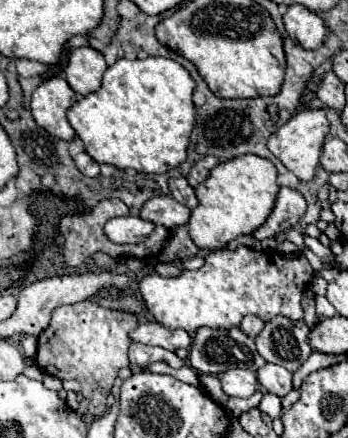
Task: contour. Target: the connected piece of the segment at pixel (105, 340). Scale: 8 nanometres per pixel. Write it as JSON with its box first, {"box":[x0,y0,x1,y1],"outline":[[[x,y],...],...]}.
{"box":[37,301,137,417],"outline":[[[81,301],[75,305],[63,305],[53,311],[49,327],[39,335],[37,345],[37,365],[59,377],[75,379],[81,383],[81,393],[91,401],[89,413],[101,417],[107,411],[107,395],[121,367],[129,365],[127,349],[131,345],[129,333],[137,327],[137,317],[133,313],[121,313],[105,309],[91,301]]]}

